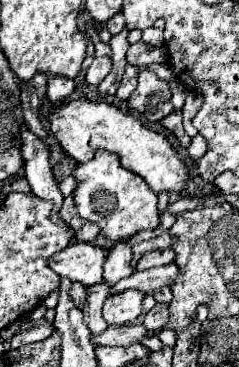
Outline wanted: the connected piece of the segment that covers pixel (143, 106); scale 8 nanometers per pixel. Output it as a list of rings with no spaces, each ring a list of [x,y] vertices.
[[[140,68],[138,86],[128,98],[128,106],[140,112],[148,122],[158,122],[174,112],[170,96],[168,82],[160,80],[152,70]]]

